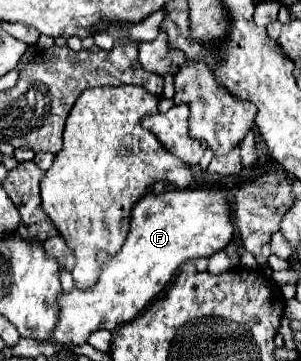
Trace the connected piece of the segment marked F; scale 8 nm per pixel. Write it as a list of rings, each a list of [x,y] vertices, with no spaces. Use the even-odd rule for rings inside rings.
[[[194,187],[164,191],[160,197],[140,197],[130,211],[130,233],[122,249],[114,257],[108,257],[104,251],[98,253],[98,261],[102,263],[98,283],[88,291],[72,289],[60,297],[60,321],[50,335],[50,343],[82,345],[92,331],[114,331],[120,325],[126,325],[162,293],[180,265],[192,259],[212,257],[222,251],[232,237],[234,225],[230,219],[230,203],[220,189]]]

